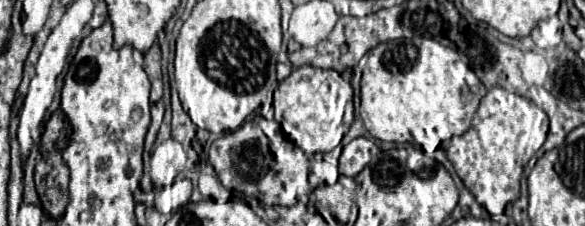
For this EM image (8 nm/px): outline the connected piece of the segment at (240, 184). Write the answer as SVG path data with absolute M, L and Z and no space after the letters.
M250 119L236 131L218 137L210 147L208 161L228 191L256 197L262 205L296 205L301 196L310 192L309 160L304 151L287 137L282 141L282 149L272 147L256 119Z

